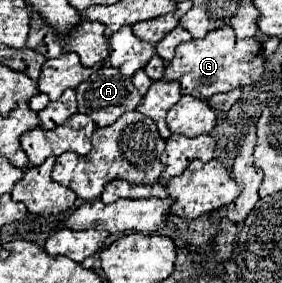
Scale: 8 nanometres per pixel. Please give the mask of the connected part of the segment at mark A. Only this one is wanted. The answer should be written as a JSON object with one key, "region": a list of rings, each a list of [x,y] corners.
{"region":[[[100,67],[100,69],[96,69],[88,77],[88,81],[84,81],[84,83],[80,83],[76,87],[76,95],[78,95],[78,113],[90,115],[98,127],[112,125],[112,121],[116,121],[126,111],[134,111],[138,107],[138,103],[142,101],[142,95],[132,85],[132,79],[124,77],[114,67]]]}

